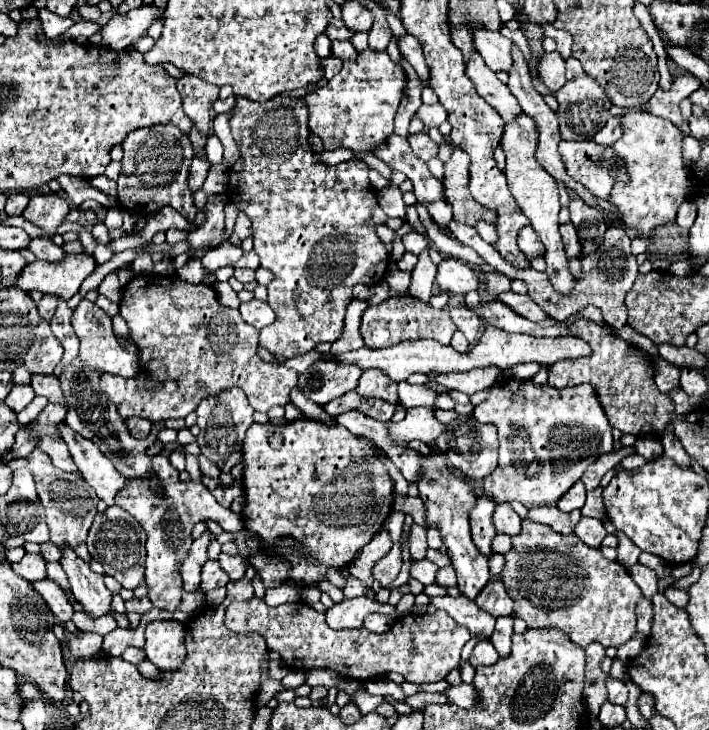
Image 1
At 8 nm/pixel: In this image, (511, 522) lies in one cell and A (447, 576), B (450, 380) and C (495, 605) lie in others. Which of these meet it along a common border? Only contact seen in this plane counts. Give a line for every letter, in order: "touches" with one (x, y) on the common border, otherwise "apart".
A: apart
B: apart
C: apart

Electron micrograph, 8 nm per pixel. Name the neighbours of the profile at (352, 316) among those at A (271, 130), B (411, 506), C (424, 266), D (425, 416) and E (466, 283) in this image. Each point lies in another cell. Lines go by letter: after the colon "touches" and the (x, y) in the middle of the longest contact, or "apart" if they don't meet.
A: touches (344, 321)
B: apart
C: apart
D: apart
E: apart

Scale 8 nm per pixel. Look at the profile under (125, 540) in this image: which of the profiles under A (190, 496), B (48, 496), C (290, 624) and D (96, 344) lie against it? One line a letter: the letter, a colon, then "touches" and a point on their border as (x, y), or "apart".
A: touches (145, 533)
B: touches (87, 536)
C: apart
D: apart

